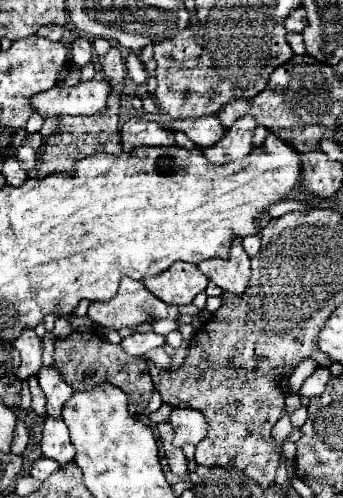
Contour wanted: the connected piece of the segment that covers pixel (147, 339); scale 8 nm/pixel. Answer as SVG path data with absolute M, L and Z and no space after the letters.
M145 332L145 334L133 334L129 338L123 338L121 346L127 354L131 356L143 356L145 352L149 352L151 348L163 346L165 344L165 336L155 334L155 332Z

